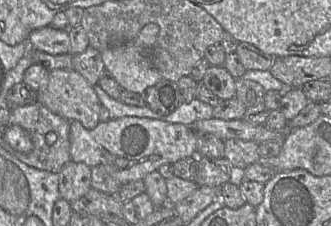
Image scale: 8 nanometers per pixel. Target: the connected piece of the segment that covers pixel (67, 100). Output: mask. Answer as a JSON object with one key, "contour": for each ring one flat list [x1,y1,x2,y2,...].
{"contour":[[75,70,49,71,46,87,37,92,37,102,68,121,79,121,86,129,100,123,102,103,93,86]]}

